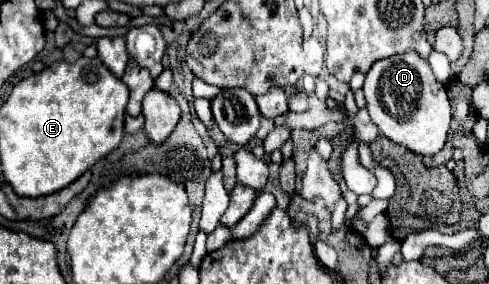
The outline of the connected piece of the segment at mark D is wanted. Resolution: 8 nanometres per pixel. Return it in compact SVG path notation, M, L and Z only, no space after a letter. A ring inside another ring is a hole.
M411 51L377 61L367 73L363 93L367 111L383 137L419 155L435 155L443 149L451 123L449 97L445 87L435 79L429 63L417 53Z

